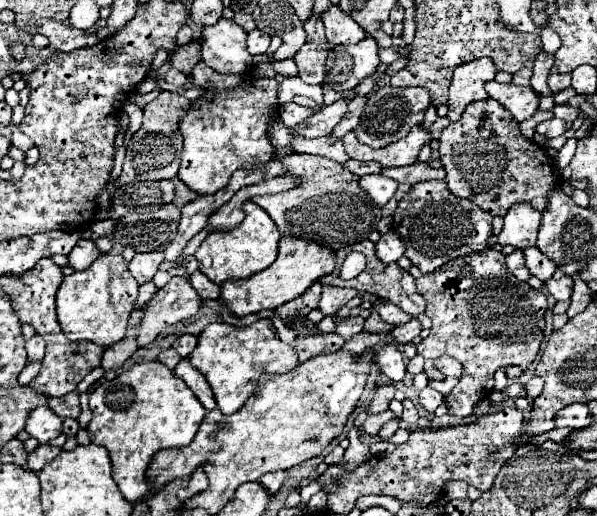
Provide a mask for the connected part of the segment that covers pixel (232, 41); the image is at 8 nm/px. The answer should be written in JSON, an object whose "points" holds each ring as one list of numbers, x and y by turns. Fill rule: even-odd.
{"points":[[220,18,218,24,202,28,202,60,220,74,240,74,252,66,246,50,246,30,234,20]]}

